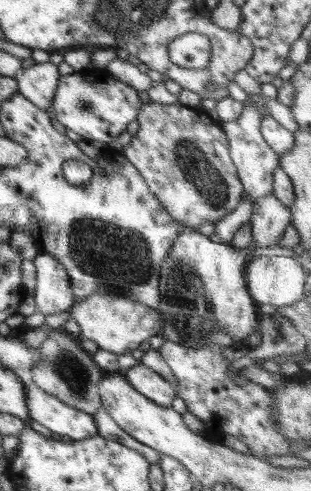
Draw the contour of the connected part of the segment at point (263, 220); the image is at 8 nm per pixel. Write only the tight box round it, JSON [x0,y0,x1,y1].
[248,193,291,249]

